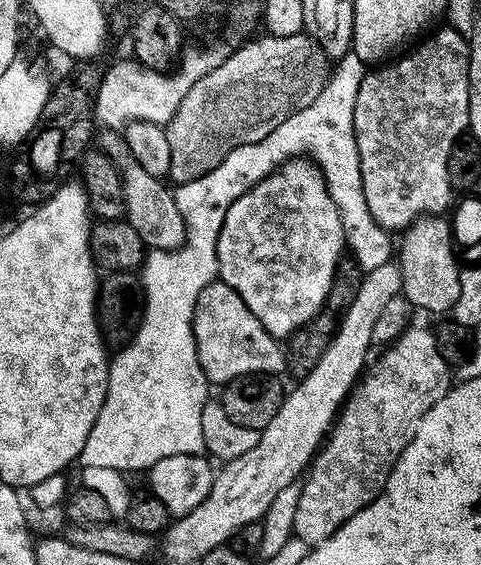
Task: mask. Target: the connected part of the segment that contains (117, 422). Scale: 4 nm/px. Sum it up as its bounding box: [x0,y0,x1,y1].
[80,52,395,516]

